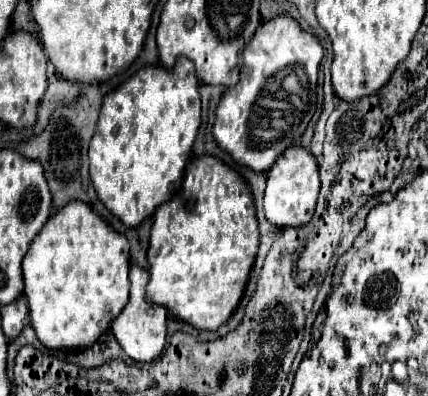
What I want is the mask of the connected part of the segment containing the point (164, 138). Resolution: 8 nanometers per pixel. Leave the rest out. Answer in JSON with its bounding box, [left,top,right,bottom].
[89,58,201,226]

